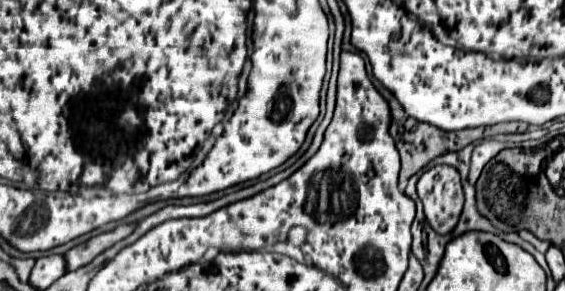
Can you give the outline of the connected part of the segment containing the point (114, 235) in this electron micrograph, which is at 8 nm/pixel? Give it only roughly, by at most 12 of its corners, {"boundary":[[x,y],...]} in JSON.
{"boundary":[[120,224],[66,252],[76,270],[134,232],[138,224]]}

